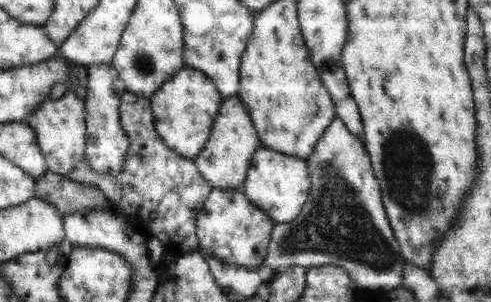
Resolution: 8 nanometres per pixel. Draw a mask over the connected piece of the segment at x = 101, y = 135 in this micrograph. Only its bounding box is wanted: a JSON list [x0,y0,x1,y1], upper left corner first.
[84,64,130,176]

